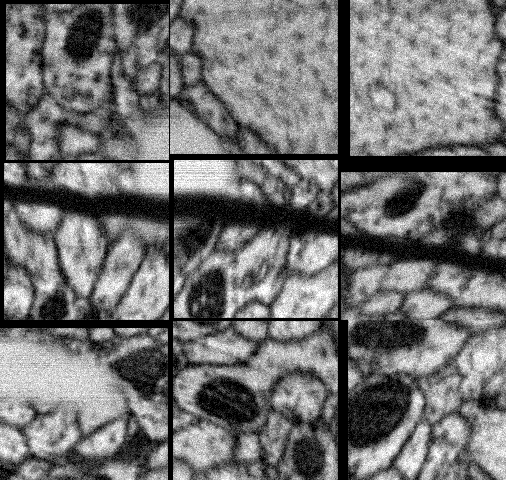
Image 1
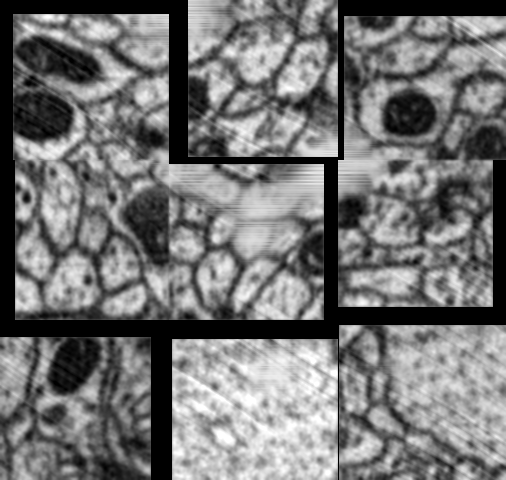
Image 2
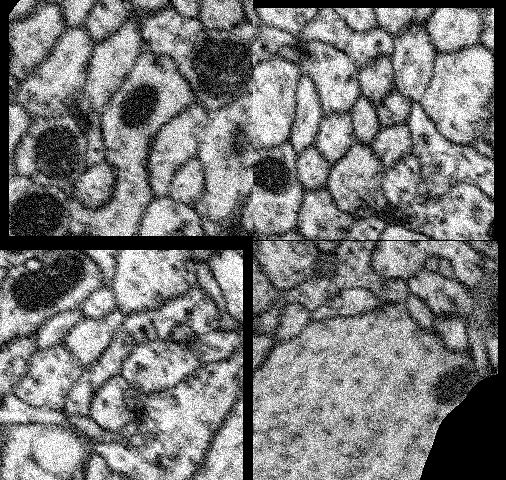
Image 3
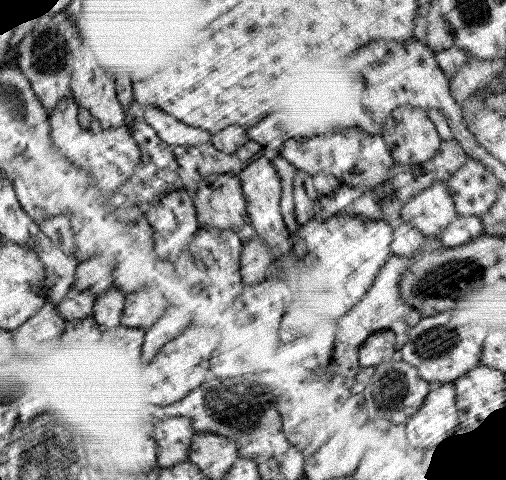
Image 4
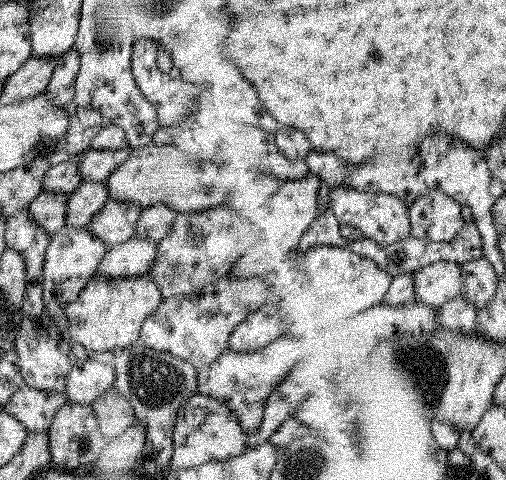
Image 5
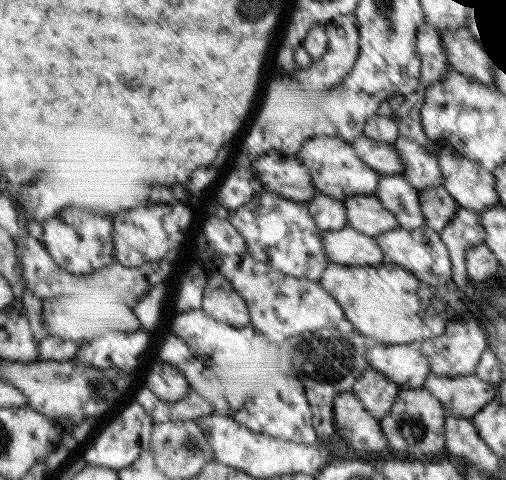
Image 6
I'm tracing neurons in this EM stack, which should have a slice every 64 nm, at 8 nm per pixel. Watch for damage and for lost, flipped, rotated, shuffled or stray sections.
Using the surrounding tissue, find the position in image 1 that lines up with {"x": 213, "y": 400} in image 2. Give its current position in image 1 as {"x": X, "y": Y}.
{"x": 371, "y": 58}

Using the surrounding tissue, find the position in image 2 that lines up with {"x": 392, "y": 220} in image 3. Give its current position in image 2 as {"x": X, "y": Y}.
{"x": 124, "y": 477}

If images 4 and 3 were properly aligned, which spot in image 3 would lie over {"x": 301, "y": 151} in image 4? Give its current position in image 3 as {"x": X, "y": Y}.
{"x": 214, "y": 349}

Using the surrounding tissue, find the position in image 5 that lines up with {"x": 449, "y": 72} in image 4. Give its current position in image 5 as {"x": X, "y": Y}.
{"x": 496, "y": 186}

